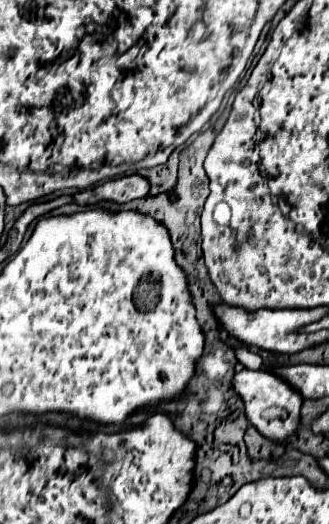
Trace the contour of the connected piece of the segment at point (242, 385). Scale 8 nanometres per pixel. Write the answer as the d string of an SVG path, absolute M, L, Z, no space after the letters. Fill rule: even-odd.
M240 371L232 379L232 389L240 395L244 401L244 413L246 419L258 429L260 435L272 439L272 441L284 441L298 429L300 423L300 405L302 397L280 377L276 377L270 371Z

